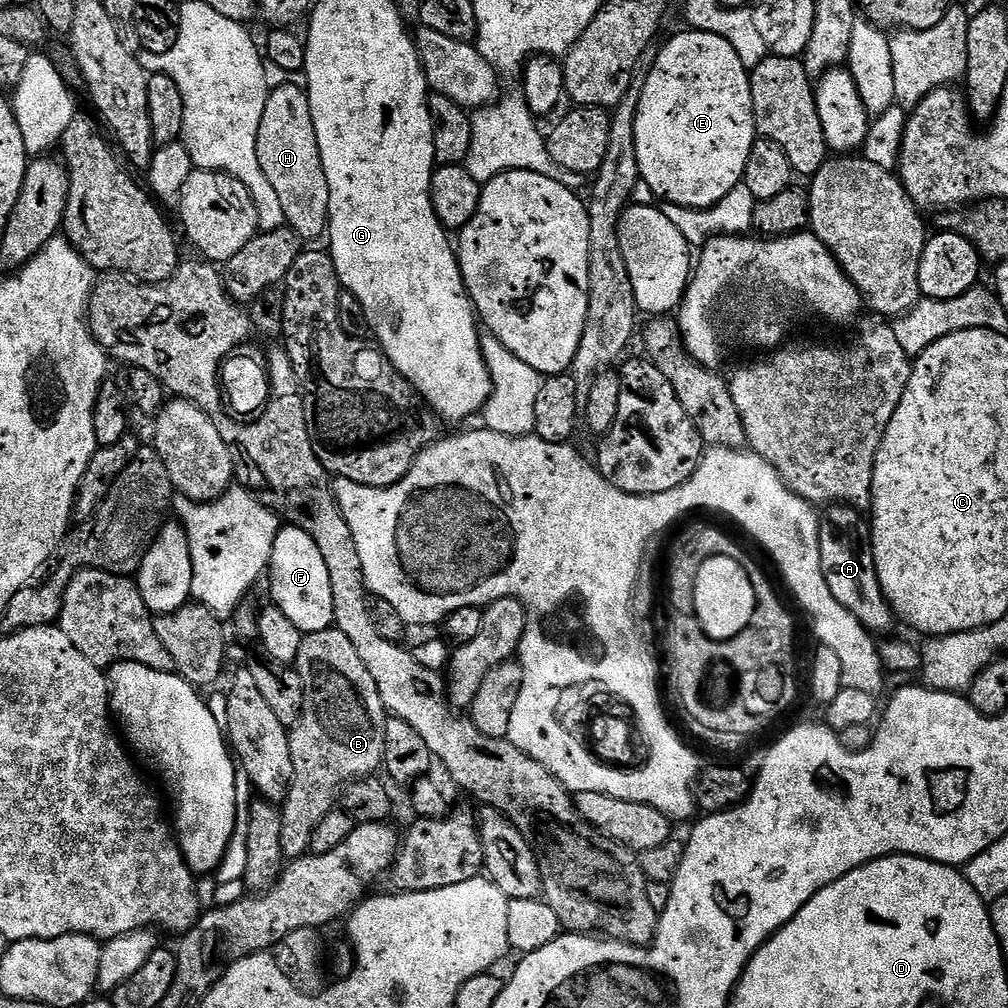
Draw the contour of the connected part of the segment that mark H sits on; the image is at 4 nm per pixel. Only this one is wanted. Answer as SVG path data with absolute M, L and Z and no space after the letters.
M284 84L269 91L266 110L262 110L262 126L258 126L258 162L262 166L262 174L266 174L282 202L285 225L294 229L301 241L308 242L325 235L330 186L326 182L326 170L318 150L318 134L314 134L308 93L298 84Z

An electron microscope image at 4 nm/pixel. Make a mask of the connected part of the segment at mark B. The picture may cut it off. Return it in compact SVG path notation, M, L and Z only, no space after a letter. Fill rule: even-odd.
M335 626L321 632L307 633L302 646L298 646L298 658L294 667L296 673L302 678L304 705L298 722L288 734L294 774L290 782L290 790L280 808L282 850L289 861L299 860L309 851L310 838L314 838L314 830L318 827L318 822L322 822L326 814L334 811L338 804L338 797L347 785L381 771L384 762L386 719L382 694L378 694L378 686L374 678L370 678L370 670L366 670L362 658L358 658L358 650L354 650L350 638L346 638L346 634L339 632Z

